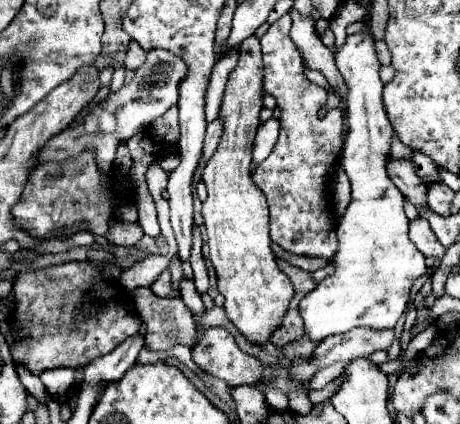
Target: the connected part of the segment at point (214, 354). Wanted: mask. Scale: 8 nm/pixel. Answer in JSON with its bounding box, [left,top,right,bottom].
[193,328,265,388]

